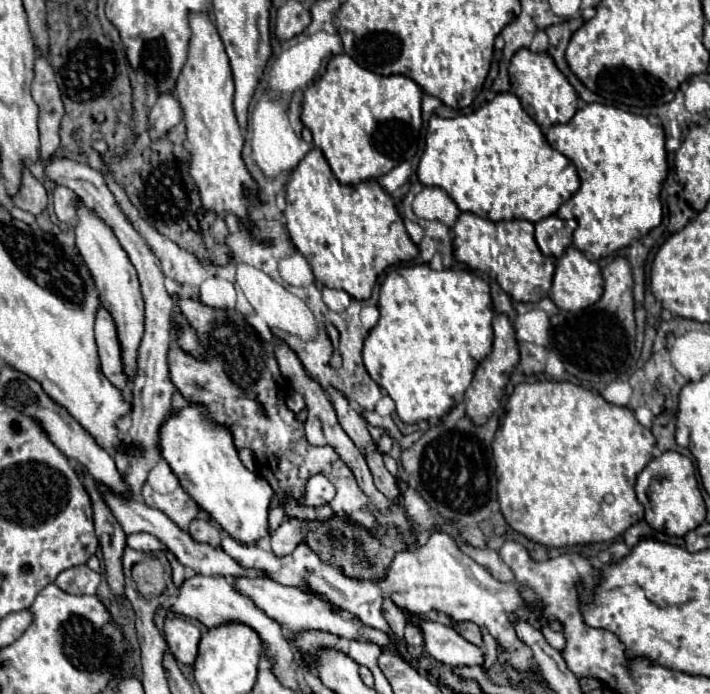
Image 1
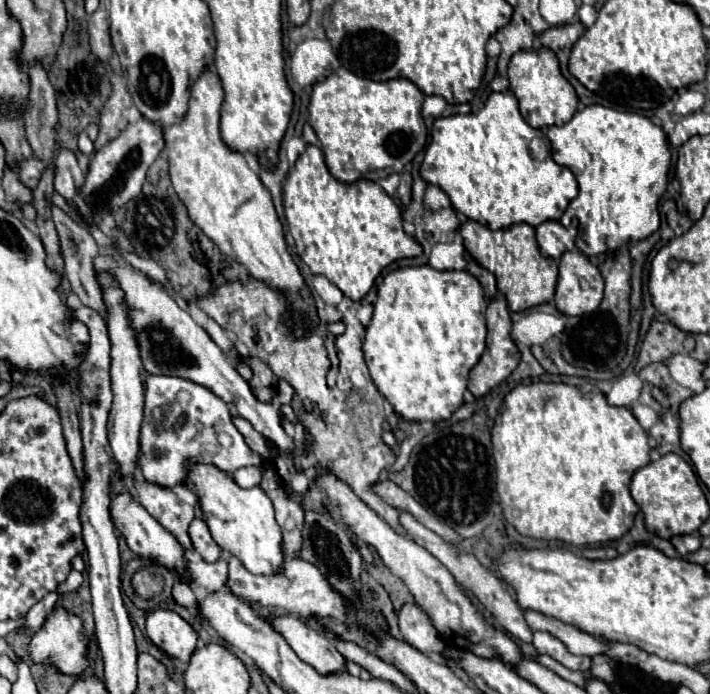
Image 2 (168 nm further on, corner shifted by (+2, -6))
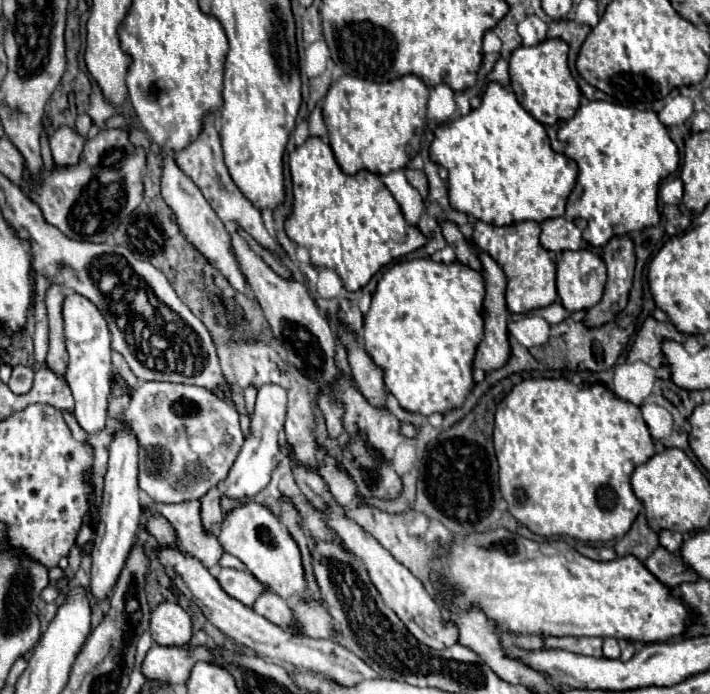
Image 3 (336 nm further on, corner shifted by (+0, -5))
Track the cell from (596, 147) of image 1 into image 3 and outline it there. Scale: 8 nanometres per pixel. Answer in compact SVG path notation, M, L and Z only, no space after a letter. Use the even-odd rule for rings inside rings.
M604 100L580 106L570 120L548 128L552 150L578 164L578 180L566 204L566 218L586 220L582 238L602 248L612 236L644 230L660 222L658 186L680 162L676 144L652 110L636 110Z

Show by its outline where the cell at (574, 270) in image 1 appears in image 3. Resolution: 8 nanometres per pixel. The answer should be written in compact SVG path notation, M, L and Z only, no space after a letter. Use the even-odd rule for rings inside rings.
M590 250L564 252L558 262L556 286L562 306L568 312L588 310L602 300L606 264Z

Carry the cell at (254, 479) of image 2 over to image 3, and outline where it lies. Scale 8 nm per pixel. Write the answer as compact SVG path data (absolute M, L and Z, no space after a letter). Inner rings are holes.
M266 384L266 386L258 388L256 408L250 418L250 434L246 436L238 458L236 458L234 466L230 468L228 478L224 480L226 494L230 498L236 498L236 500L254 498L270 482L272 458L280 450L279 433L284 426L284 420L286 420L286 404L288 404L288 398L286 398L286 390L282 386Z

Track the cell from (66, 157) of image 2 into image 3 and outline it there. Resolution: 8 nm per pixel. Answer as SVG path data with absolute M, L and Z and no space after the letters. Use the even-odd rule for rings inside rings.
M62 126L50 136L50 148L56 166L70 166L80 160L82 148L84 148L84 138L78 136L78 132Z

